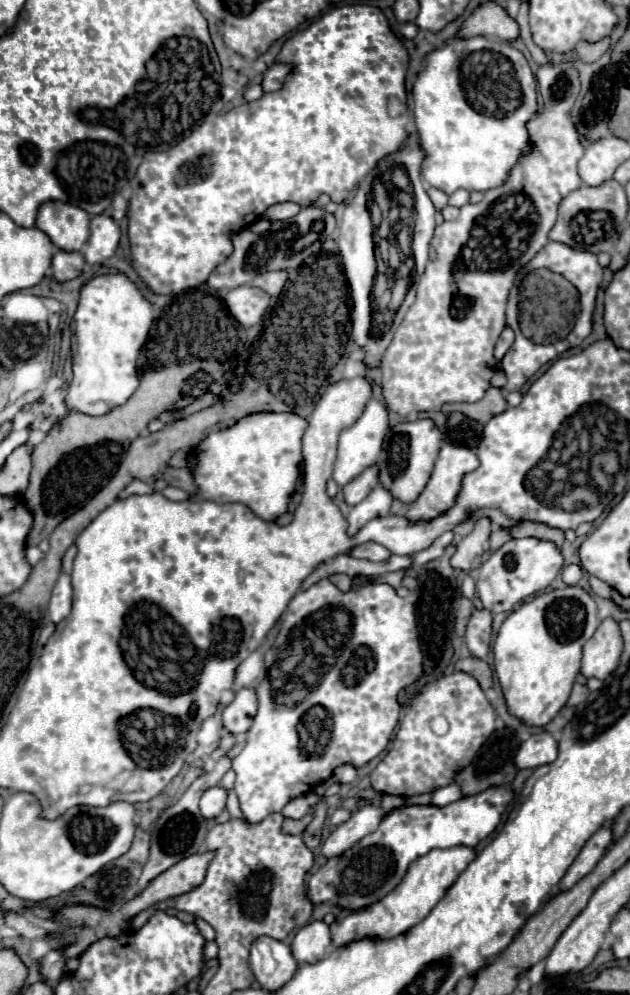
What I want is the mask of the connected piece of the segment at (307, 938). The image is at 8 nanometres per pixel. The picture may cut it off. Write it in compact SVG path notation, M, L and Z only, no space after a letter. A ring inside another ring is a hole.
M322 920L308 922L304 928L296 932L292 940L292 954L298 960L298 964L314 964L326 958L330 944L332 944L330 928Z

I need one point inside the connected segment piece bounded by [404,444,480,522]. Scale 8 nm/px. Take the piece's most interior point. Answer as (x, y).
(454, 462)

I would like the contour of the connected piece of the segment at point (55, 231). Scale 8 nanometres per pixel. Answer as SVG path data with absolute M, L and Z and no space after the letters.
M60 200L40 204L36 216L36 228L46 232L52 244L66 252L80 250L88 242L88 224L88 212Z

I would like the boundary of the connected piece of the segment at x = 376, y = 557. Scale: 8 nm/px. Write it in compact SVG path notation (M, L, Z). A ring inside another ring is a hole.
M374 542L360 544L360 546L352 548L350 554L352 554L352 558L364 558L364 560L372 560L372 562L382 562L382 560L390 558L390 550L380 544L374 544Z

